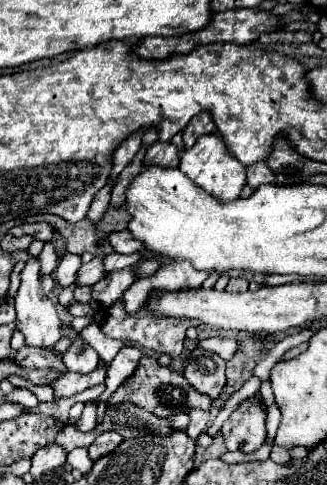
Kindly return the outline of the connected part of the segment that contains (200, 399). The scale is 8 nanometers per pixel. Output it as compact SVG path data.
M143 356L135 374L119 386L119 390L112 394L107 401L107 408L115 406L121 402L133 402L157 416L175 416L179 412L189 412L193 408L201 408L201 410L209 410L211 408L211 398L207 398L205 394L197 394L197 390L187 382L187 378L169 368L169 366L161 366L157 362L155 356Z

